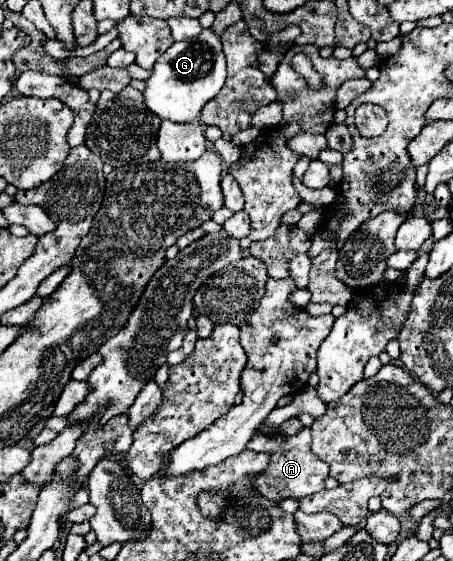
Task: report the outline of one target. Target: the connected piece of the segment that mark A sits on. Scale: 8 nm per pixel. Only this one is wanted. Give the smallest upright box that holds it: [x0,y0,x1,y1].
[246,427,330,501]

